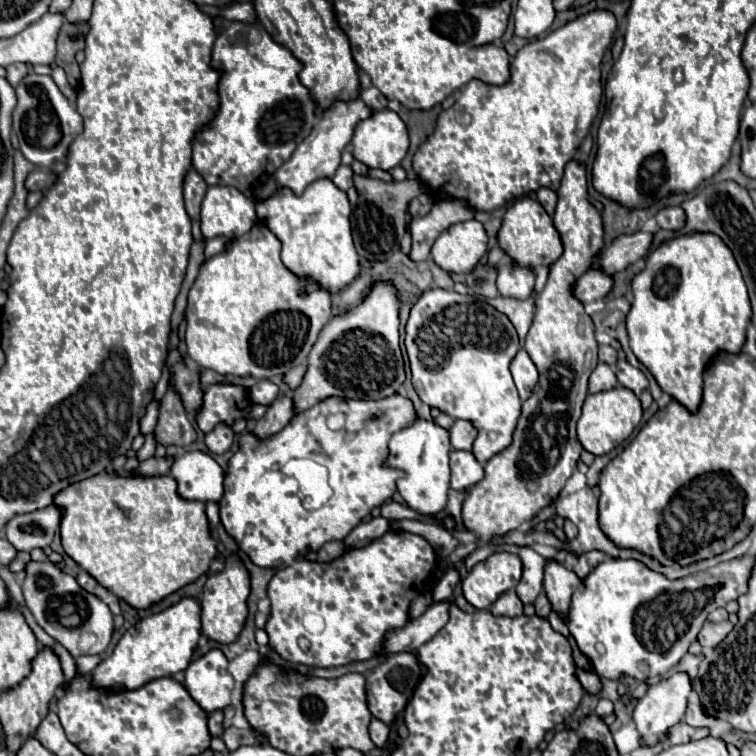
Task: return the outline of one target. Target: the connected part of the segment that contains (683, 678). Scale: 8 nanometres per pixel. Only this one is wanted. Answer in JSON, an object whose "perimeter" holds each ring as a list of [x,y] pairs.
{"perimeter":[[[675,672],[667,680],[661,680],[655,686],[649,686],[647,694],[637,702],[635,712],[633,712],[633,720],[637,724],[637,732],[641,734],[643,744],[657,744],[661,740],[661,734],[665,736],[671,726],[683,720],[687,698],[691,692],[693,688],[691,688],[691,678],[687,676],[687,672]]]}

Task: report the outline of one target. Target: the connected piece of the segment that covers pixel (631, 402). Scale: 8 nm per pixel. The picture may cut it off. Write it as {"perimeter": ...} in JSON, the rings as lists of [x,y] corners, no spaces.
{"perimeter":[[[617,386],[613,390],[607,392],[597,392],[597,394],[587,394],[585,404],[583,404],[583,414],[577,422],[577,436],[579,442],[583,444],[585,450],[589,450],[595,456],[603,456],[607,452],[611,452],[613,448],[617,448],[621,442],[625,442],[631,432],[639,426],[643,416],[643,408],[639,398],[635,396],[635,392],[631,392],[629,388]]]}

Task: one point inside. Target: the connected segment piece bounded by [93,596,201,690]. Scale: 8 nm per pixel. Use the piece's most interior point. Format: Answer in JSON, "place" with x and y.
{"place":[161,644]}

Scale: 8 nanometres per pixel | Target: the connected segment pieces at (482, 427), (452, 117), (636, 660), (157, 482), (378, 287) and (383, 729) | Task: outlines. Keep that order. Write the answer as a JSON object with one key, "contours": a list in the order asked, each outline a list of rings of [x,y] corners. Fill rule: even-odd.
{"contours":[[[[433,288],[423,292],[423,296],[411,308],[405,332],[413,386],[419,398],[433,408],[441,408],[451,418],[467,418],[475,422],[479,436],[473,442],[473,454],[481,464],[505,450],[511,444],[511,436],[521,414],[521,400],[509,372],[509,362],[521,348],[511,320],[481,298],[469,294],[463,296],[455,290]],[[449,308],[453,308],[455,334],[449,336],[445,326],[435,326],[431,332],[427,332],[425,346],[421,346],[419,338],[425,328],[439,312],[447,312]],[[435,348],[449,350],[449,356],[435,356]]],[[[595,8],[595,10],[587,12],[587,14],[577,16],[573,22],[567,22],[563,28],[559,28],[555,32],[549,32],[545,38],[537,38],[537,40],[525,44],[519,50],[519,54],[513,58],[513,62],[511,62],[511,80],[509,80],[507,86],[489,86],[489,84],[483,84],[479,80],[471,80],[465,88],[461,88],[459,100],[455,100],[455,104],[449,110],[443,110],[439,114],[437,130],[427,138],[425,144],[421,144],[421,148],[413,156],[413,168],[419,174],[419,178],[429,184],[433,196],[437,198],[439,192],[451,194],[455,198],[467,200],[471,206],[475,206],[475,210],[491,212],[491,210],[495,210],[495,208],[499,208],[499,206],[503,206],[503,204],[507,204],[507,202],[511,202],[511,200],[515,200],[519,196],[527,196],[527,194],[535,192],[539,186],[547,186],[551,190],[557,190],[559,188],[559,182],[561,182],[561,176],[563,176],[565,164],[569,160],[573,160],[575,152],[579,150],[583,138],[589,132],[589,126],[591,126],[593,118],[599,112],[599,102],[601,102],[601,94],[603,94],[603,88],[601,88],[601,63],[603,54],[607,52],[607,48],[609,48],[609,44],[613,40],[615,28],[617,28],[615,14],[609,12],[609,10]]],[[[743,556],[743,558],[737,558],[737,560],[731,560],[731,562],[721,562],[717,564],[715,568],[707,568],[707,570],[701,570],[701,572],[695,572],[695,574],[689,574],[689,576],[683,576],[683,578],[677,578],[677,580],[669,580],[667,576],[663,576],[661,572],[655,572],[651,568],[647,568],[641,560],[633,560],[633,558],[627,558],[627,560],[619,560],[619,558],[611,558],[611,560],[605,560],[605,562],[599,562],[585,578],[583,578],[583,588],[579,592],[575,592],[575,596],[571,598],[571,604],[569,604],[569,632],[571,636],[575,638],[577,642],[577,648],[591,660],[591,666],[595,672],[599,672],[599,676],[603,678],[611,678],[611,680],[619,680],[621,676],[631,676],[639,682],[645,682],[653,676],[665,676],[673,666],[677,666],[677,662],[687,654],[691,642],[697,638],[703,622],[707,620],[707,614],[713,612],[715,608],[719,606],[725,606],[729,600],[737,600],[743,592],[747,592],[747,580],[749,580],[749,574],[751,574],[751,568],[753,568],[753,556]]],[[[105,470],[99,476],[81,480],[55,494],[53,504],[63,512],[59,522],[63,550],[85,568],[101,586],[117,594],[133,608],[149,608],[167,594],[197,580],[207,572],[217,554],[215,540],[209,534],[205,504],[185,500],[177,492],[173,476],[135,476],[135,472]]],[[[373,282],[371,290],[363,298],[361,304],[339,312],[333,320],[321,330],[313,350],[307,358],[307,372],[303,382],[293,390],[295,392],[295,414],[305,412],[307,408],[331,398],[351,398],[351,400],[381,400],[399,392],[405,382],[405,362],[403,352],[399,348],[399,312],[401,312],[401,296],[395,292],[395,284]]],[[[373,718],[371,724],[369,724],[369,734],[371,734],[371,740],[373,740],[379,748],[383,748],[385,742],[387,742],[387,738],[389,738],[389,726],[383,724],[381,720]]]]}

